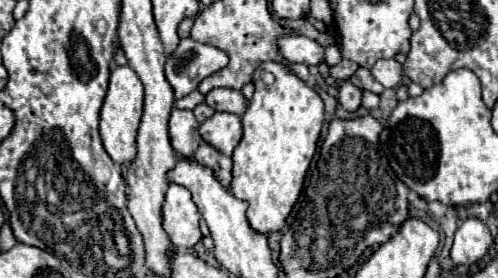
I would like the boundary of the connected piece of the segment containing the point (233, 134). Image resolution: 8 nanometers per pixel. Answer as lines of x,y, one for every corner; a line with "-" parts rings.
214,113
214,117
200,125
200,135
220,153
232,155
234,147
242,139
242,121
234,113

